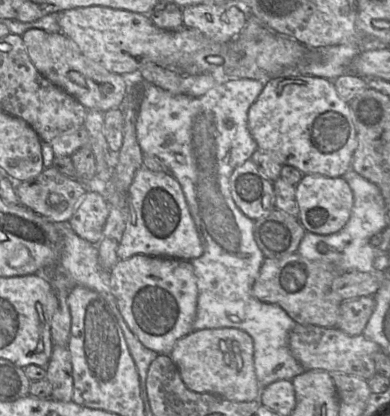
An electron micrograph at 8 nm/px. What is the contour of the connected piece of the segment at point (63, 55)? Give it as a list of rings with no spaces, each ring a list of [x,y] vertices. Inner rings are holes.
[[[29,29],[21,37],[36,70],[55,86],[75,98],[87,110],[104,113],[110,109],[121,108],[130,83],[127,77],[109,72],[101,64],[87,58],[78,45],[61,32]]]

